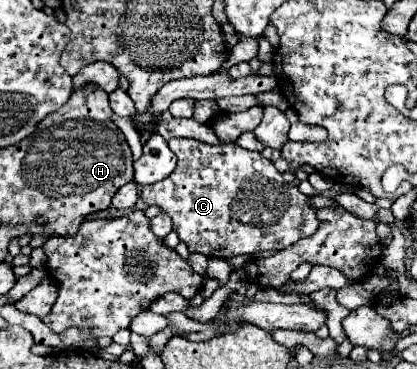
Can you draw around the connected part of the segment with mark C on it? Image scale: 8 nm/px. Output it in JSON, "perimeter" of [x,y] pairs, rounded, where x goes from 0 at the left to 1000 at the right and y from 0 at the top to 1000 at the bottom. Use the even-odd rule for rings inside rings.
{"perimeter":[[[410,377],[405,404],[429,431],[420,463],[376,501],[348,501],[338,539],[353,556],[381,556],[415,593],[415,626],[448,659],[458,686],[492,686],[496,696],[525,702],[607,691],[640,675],[683,675],[760,626],[760,566],[741,556],[741,534],[731,534],[712,501],[688,496],[659,447],[621,409],[592,409],[568,388],[496,393],[468,377]]]}

